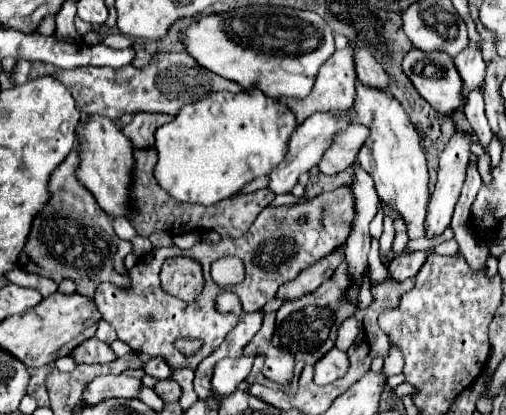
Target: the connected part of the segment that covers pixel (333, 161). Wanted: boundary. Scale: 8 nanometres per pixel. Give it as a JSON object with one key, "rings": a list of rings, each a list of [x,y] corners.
{"rings":[[[353,124],[349,126],[345,132],[341,132],[331,148],[325,152],[323,160],[319,162],[319,172],[321,174],[337,174],[341,170],[345,170],[347,166],[351,166],[357,158],[357,152],[361,150],[361,144],[365,144],[363,140],[367,140],[369,136],[369,128],[361,126],[361,124]]]}

